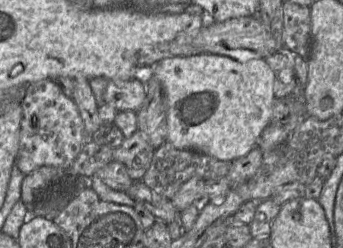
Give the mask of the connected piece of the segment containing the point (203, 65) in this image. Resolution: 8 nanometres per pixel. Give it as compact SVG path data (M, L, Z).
M200 54L165 58L151 71L160 81L167 118L167 141L178 149L191 149L224 161L245 156L258 144L263 129L273 121L276 73L265 59L238 61L228 56Z

